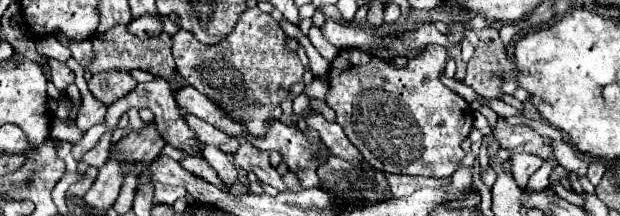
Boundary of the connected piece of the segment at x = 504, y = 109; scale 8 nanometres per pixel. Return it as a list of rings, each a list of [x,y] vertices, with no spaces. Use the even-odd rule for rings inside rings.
[[[481,96],[477,97],[478,102],[483,106],[488,106],[493,109],[498,116],[510,117],[510,116],[523,116],[521,110],[512,107],[511,105],[497,99],[487,100]]]

